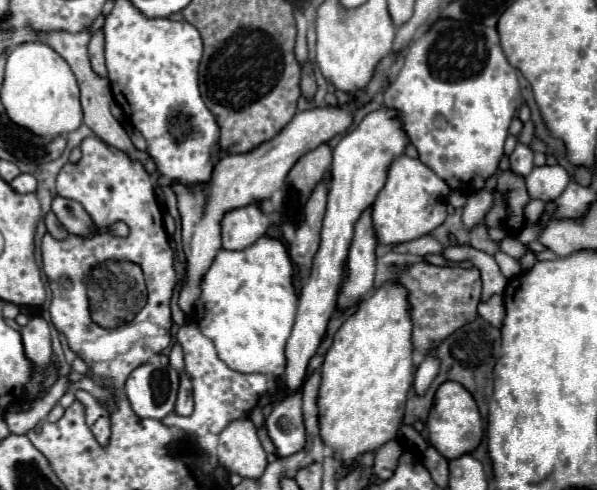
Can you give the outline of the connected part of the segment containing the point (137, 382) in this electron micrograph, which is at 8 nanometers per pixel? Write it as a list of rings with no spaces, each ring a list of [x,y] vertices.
[[[156,361],[136,367],[130,373],[124,391],[138,417],[164,419],[174,411],[178,383],[178,371]]]

